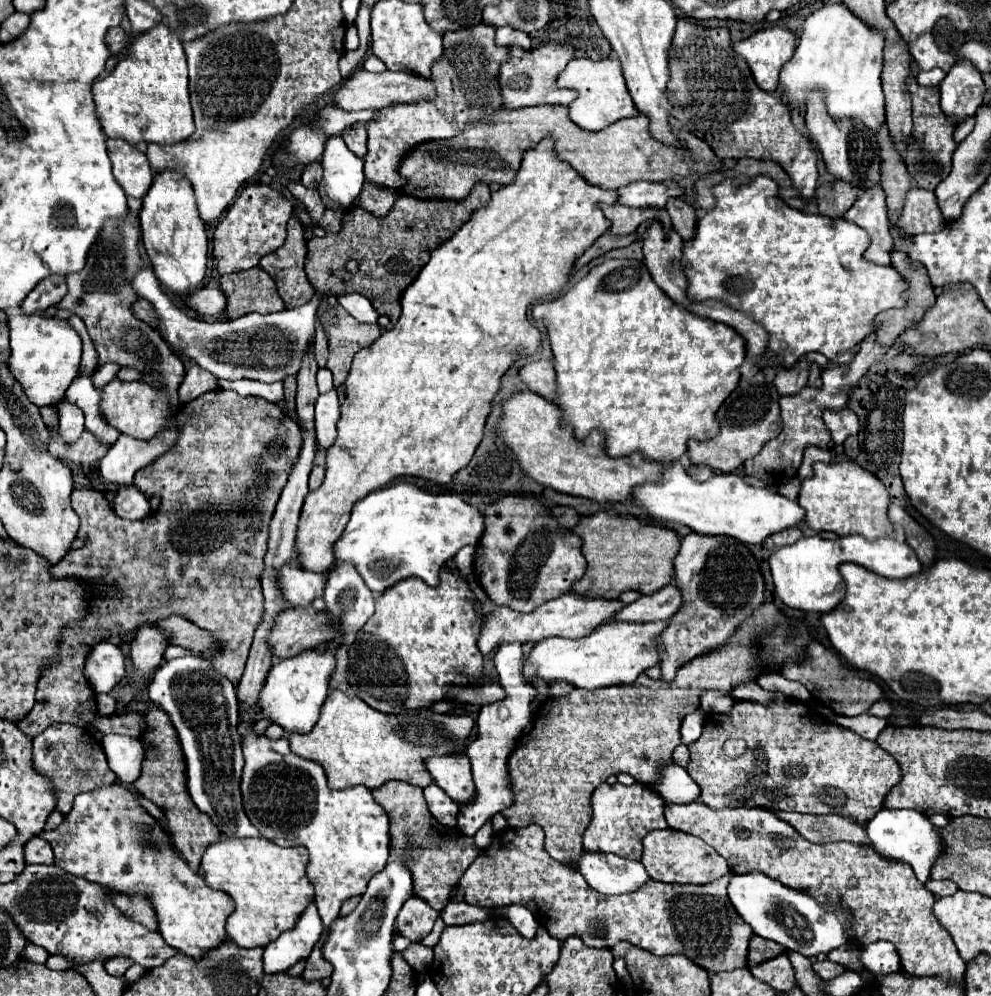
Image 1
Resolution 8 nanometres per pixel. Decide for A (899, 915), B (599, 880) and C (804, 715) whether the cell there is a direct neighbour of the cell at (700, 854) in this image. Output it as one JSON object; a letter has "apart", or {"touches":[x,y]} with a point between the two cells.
{"A":{"touches":[706,842]},"B":{"touches":[645,869]},"C":"apart"}

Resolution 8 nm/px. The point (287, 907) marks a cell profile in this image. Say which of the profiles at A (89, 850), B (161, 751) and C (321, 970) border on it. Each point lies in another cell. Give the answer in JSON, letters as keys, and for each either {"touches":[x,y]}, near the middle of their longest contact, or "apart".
{"A":{"touches":[227,895]},"B":{"touches":[205,850]},"C":"apart"}

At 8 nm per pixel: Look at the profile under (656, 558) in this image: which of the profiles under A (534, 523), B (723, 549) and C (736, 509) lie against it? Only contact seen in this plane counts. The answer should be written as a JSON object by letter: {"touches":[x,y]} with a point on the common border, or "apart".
{"A":{"touches":[582,554]},"B":{"touches":[673,560]},"C":{"touches":[654,522]}}

